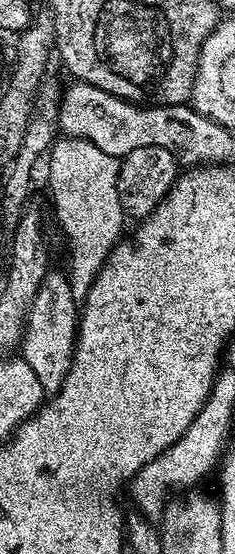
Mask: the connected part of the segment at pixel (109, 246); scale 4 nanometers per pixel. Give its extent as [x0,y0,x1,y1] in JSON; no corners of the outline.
[48,136,124,298]

